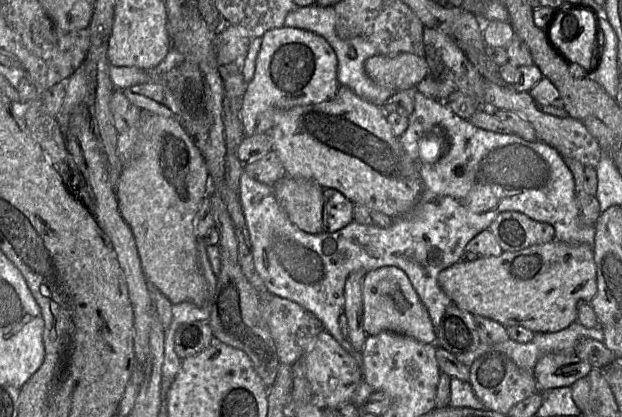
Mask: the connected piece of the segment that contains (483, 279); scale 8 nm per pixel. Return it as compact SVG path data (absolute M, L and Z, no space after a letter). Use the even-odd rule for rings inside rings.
M554 239L517 252L458 262L438 274L438 284L453 304L472 315L486 317L505 327L522 326L534 333L558 332L577 322L578 303L590 303L597 293L594 249L593 245L570 245Z

